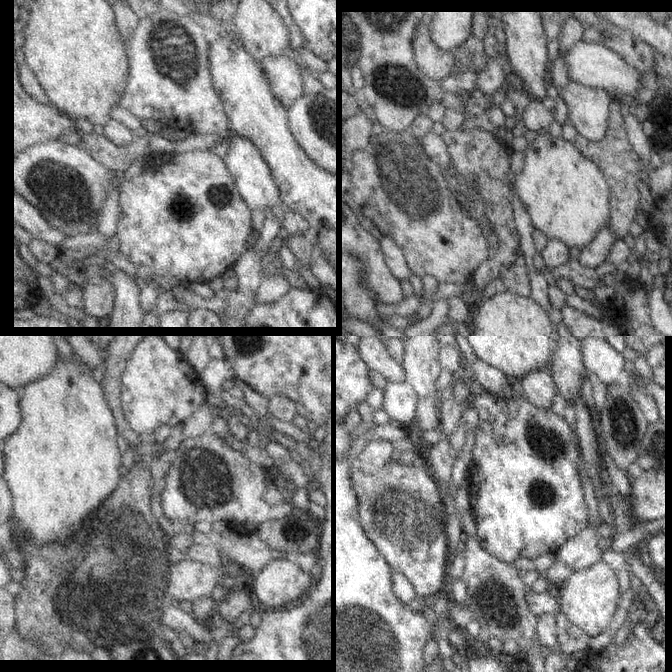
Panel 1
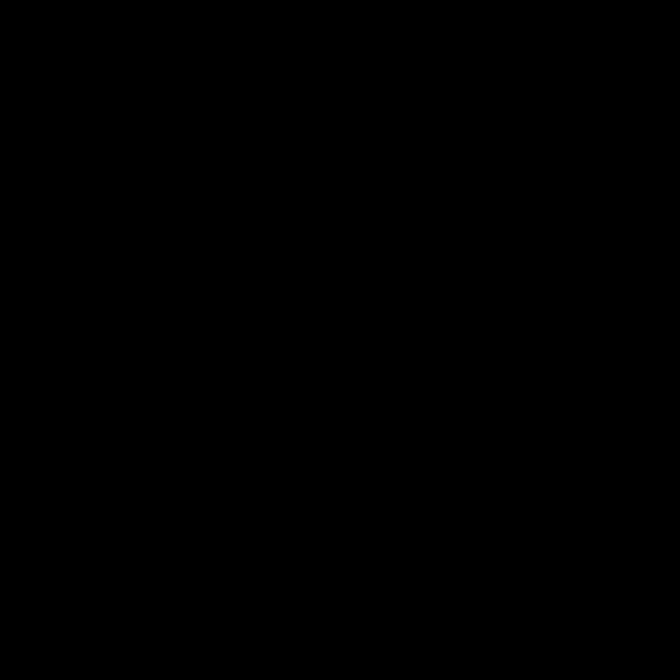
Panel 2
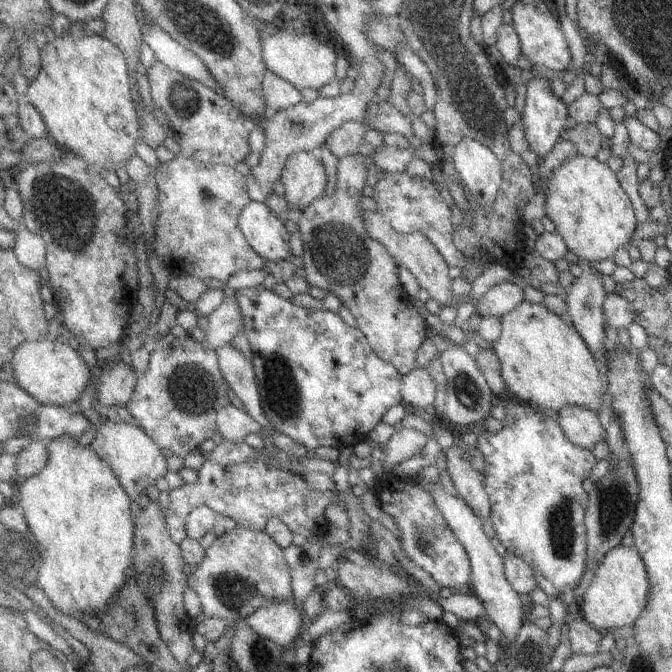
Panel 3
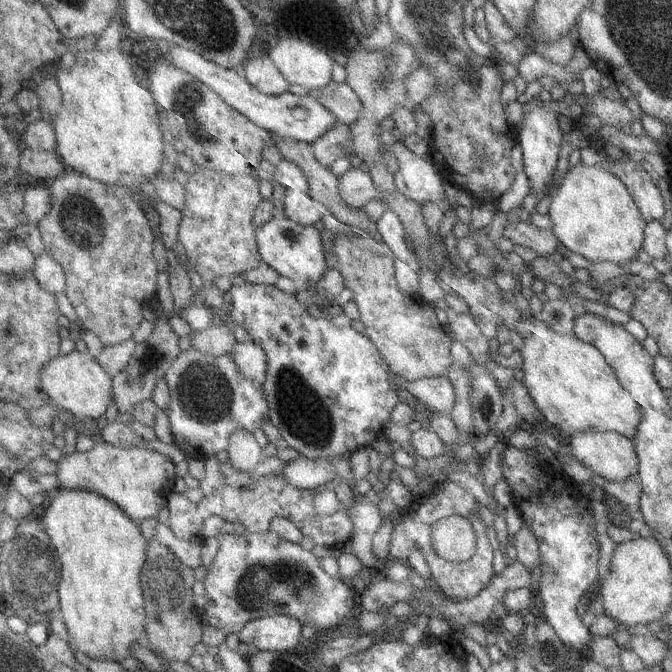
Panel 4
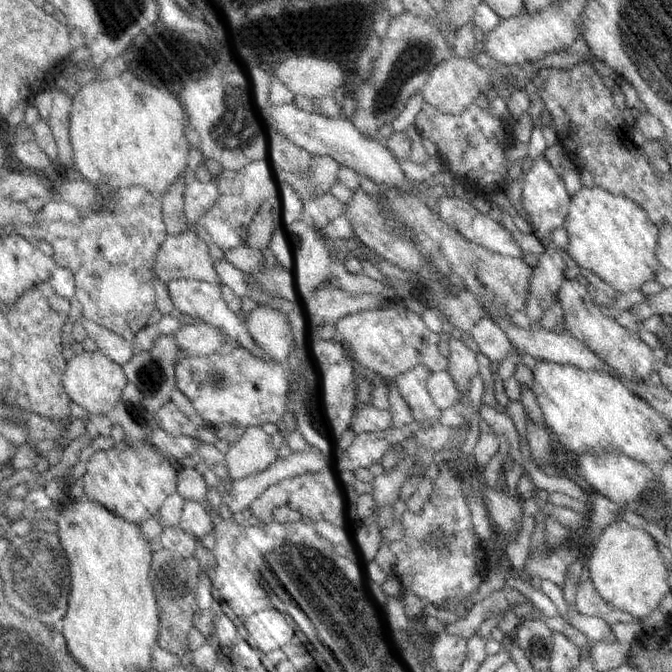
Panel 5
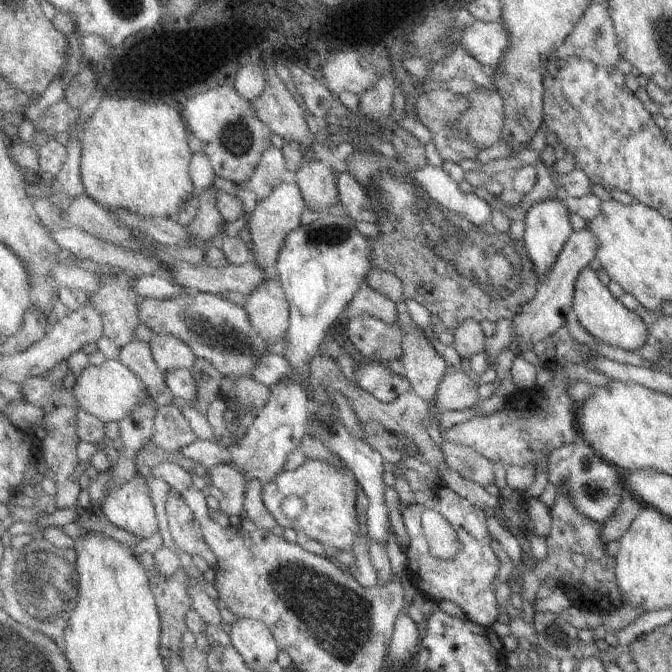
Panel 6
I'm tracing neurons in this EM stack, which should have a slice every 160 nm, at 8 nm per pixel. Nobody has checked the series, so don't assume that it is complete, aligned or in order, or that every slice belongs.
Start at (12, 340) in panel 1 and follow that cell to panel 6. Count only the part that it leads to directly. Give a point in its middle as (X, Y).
(112, 392)

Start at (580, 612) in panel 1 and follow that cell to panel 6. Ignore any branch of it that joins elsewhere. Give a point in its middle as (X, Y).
(654, 563)

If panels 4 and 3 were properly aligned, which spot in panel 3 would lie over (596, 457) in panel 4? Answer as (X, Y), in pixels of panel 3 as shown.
(588, 452)

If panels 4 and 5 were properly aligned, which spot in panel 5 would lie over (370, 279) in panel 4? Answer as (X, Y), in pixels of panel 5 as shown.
(350, 278)

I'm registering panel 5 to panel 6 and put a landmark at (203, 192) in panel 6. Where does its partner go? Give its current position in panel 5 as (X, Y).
(213, 188)

